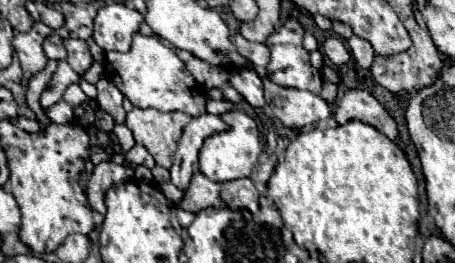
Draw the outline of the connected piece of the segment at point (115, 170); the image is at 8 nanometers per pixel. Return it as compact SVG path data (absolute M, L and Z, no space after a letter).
M102 161L94 167L88 185L86 185L86 195L88 195L88 203L94 211L98 213L106 213L106 205L104 205L104 195L106 191L120 181L132 179L134 171L130 167L124 165L116 165L114 161Z

